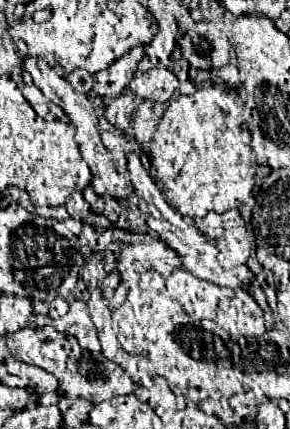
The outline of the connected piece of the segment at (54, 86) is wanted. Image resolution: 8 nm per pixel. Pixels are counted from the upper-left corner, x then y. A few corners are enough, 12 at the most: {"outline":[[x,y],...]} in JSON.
{"outline":[[22,58],[22,72],[62,108],[94,174],[112,198],[130,192],[108,160],[92,102],[44,60]]}

